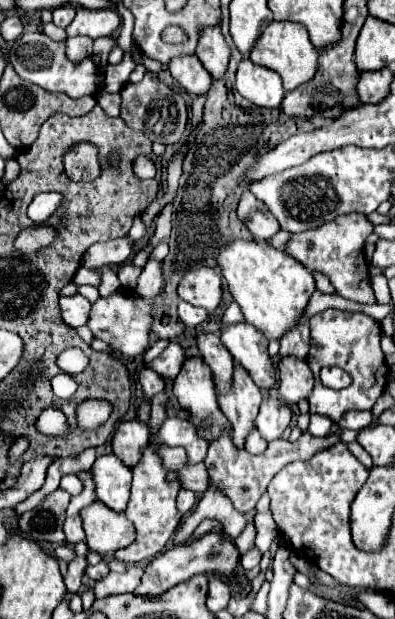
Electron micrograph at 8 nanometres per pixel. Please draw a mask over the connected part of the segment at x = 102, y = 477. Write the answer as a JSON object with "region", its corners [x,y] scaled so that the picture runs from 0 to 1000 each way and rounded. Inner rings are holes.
{"region":[[[276,733],[241,743],[235,769],[251,808],[291,827],[316,827],[332,792],[332,759],[296,737]]]}

